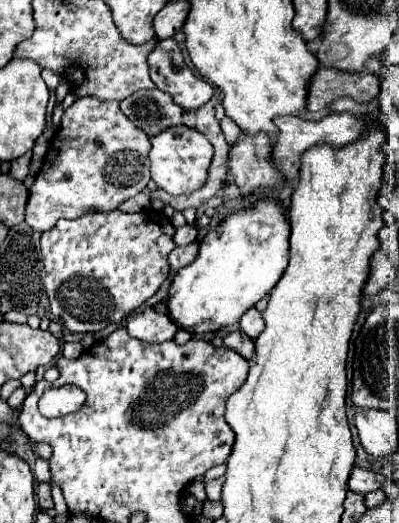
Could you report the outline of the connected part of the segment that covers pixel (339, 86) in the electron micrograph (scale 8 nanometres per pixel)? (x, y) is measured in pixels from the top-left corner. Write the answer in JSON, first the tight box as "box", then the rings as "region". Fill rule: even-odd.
{"box":[300,66,380,120],"region":[[[320,66],[308,82],[306,110],[300,114],[308,120],[320,120],[328,114],[326,106],[334,98],[350,96],[358,102],[370,102],[380,94],[380,84],[374,74],[344,74]]]}

